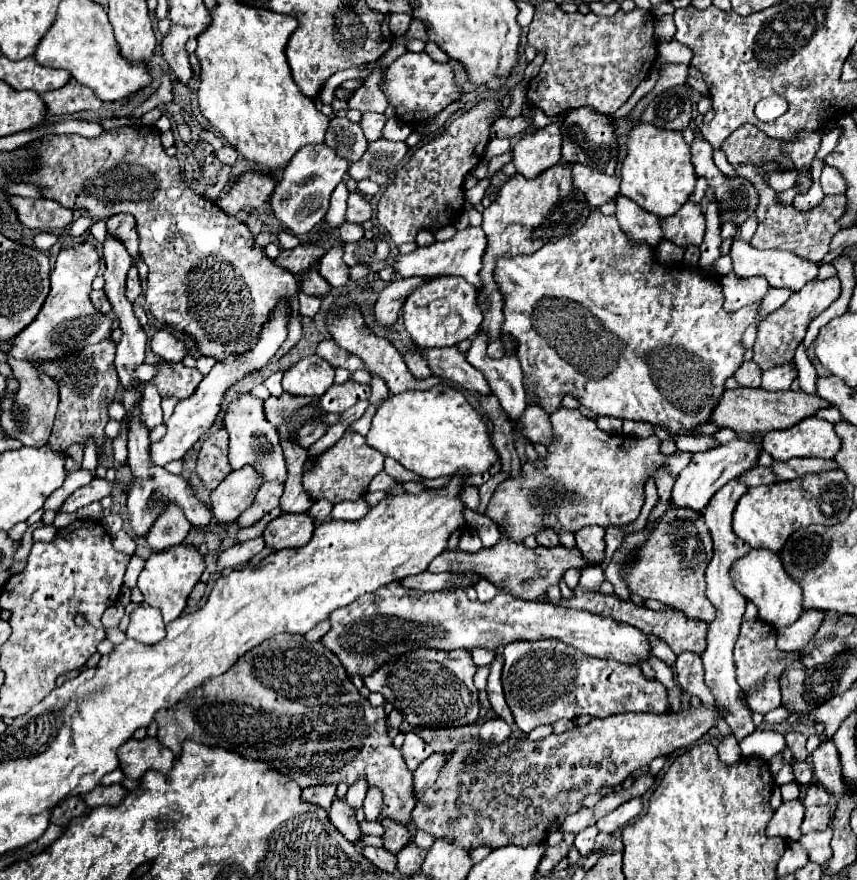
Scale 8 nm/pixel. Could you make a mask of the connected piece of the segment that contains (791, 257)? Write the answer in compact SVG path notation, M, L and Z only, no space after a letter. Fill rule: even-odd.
M734 239L730 257L734 261L734 273L738 277L766 277L766 281L772 287L786 287L790 291L800 291L808 281L812 281L818 275L818 265L808 259L802 259L790 251L760 251L742 239Z

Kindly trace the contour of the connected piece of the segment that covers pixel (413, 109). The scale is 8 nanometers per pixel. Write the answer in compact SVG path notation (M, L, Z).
M424 51L422 53L404 53L386 69L386 75L388 75L388 79L384 83L384 93L388 97L388 103L392 103L396 107L396 117L404 123L410 123L410 125L420 125L420 123L436 117L442 109L446 109L450 103L454 103L462 97L462 91L454 81L452 65L450 63L436 63Z

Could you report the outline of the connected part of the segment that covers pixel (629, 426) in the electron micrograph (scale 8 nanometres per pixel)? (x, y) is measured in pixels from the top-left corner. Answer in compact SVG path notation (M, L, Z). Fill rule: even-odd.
M624 421L624 435L632 437L650 437L654 433L654 427L650 423L638 423L638 421Z

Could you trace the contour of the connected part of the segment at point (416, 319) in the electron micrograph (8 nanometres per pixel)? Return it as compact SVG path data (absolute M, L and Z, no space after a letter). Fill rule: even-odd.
M434 277L432 281L428 281L424 287L418 287L408 299L406 305L402 309L404 313L404 325L406 331L410 333L412 341L416 347L424 347L424 349L432 349L432 347L452 347L464 339L474 337L480 331L480 323L482 323L482 311L478 307L478 293L472 291L472 285L466 283L460 277Z

